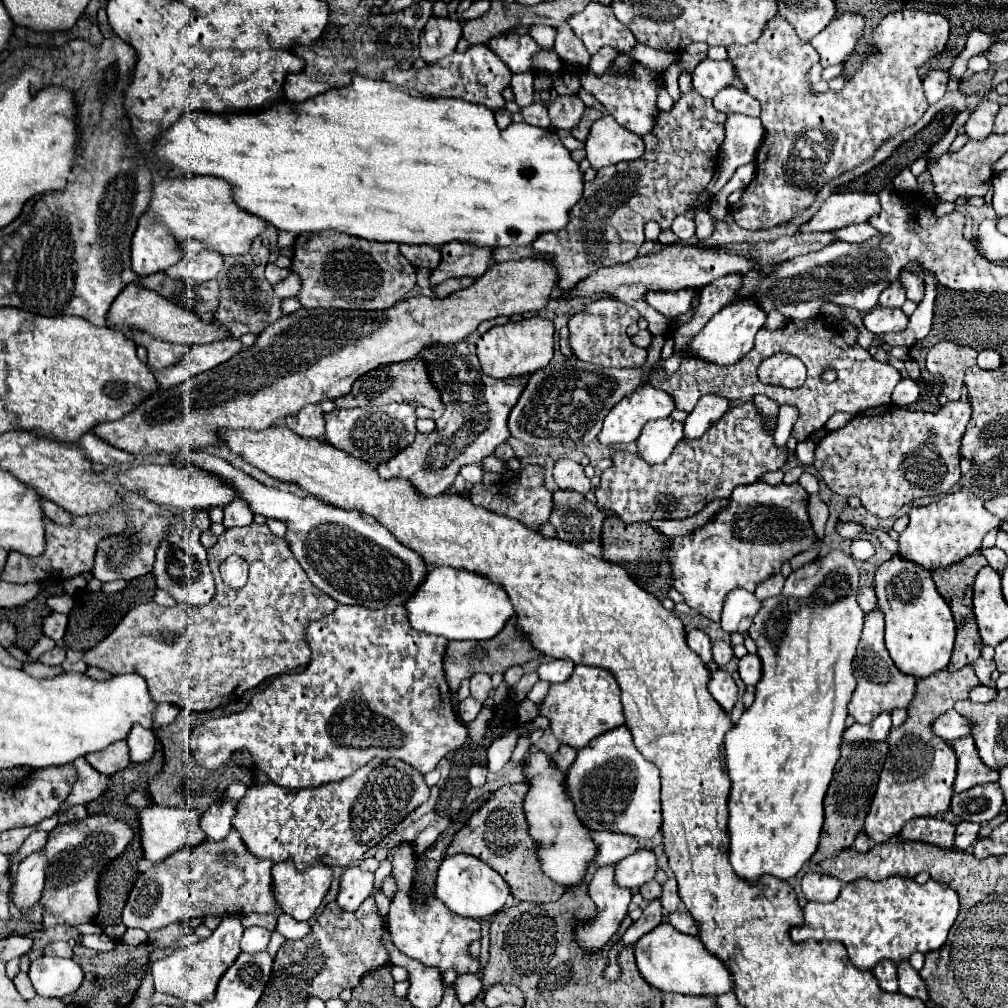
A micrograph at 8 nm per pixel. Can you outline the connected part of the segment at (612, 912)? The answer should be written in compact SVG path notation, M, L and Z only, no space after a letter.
M613 864L597 868L593 880L589 882L589 896L597 904L599 914L591 924L577 928L577 942L583 944L589 952L597 952L611 940L621 920L627 916L631 890L621 888L615 882L615 864Z

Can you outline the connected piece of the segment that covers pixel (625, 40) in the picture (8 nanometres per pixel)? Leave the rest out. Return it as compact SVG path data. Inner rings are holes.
M591 2L583 12L569 16L567 24L585 44L589 54L599 52L603 46L611 46L621 54L629 54L637 46L633 32L629 32L629 28L615 18L609 4Z

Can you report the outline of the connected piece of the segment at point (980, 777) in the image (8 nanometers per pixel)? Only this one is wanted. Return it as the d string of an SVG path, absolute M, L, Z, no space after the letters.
M963 736L949 742L955 756L957 756L957 778L955 778L955 792L965 792L977 784L997 782L999 772L987 768L981 758L977 756L975 744L971 736Z

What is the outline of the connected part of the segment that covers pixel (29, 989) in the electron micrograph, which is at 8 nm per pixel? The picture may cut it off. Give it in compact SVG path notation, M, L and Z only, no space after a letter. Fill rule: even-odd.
M19 972L17 976L15 976L15 988L17 988L17 992L25 998L25 1000L31 1000L33 996L35 996L35 992L33 992L33 986L31 986L31 980L29 980L29 976L27 974L23 974L23 972Z

